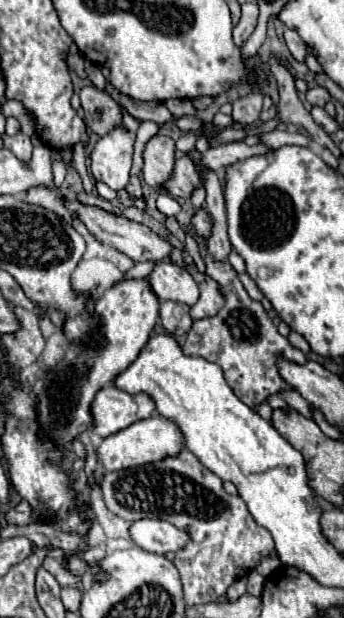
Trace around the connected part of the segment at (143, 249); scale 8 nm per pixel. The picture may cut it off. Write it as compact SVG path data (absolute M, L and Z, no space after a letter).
M76 200L72 202L64 202L68 206L68 210L74 210L80 214L82 222L88 226L90 234L100 240L100 242L106 242L106 244L112 244L114 248L118 248L120 252L124 252L128 258L132 258L134 262L144 262L144 260L152 260L152 262L160 262L162 258L168 256L168 252L172 250L172 244L162 240L158 234L154 234L150 228L142 226L142 224L136 224L136 222L130 222L122 216L114 216L110 212L104 212L100 208L90 208L90 206L82 206L78 204Z

